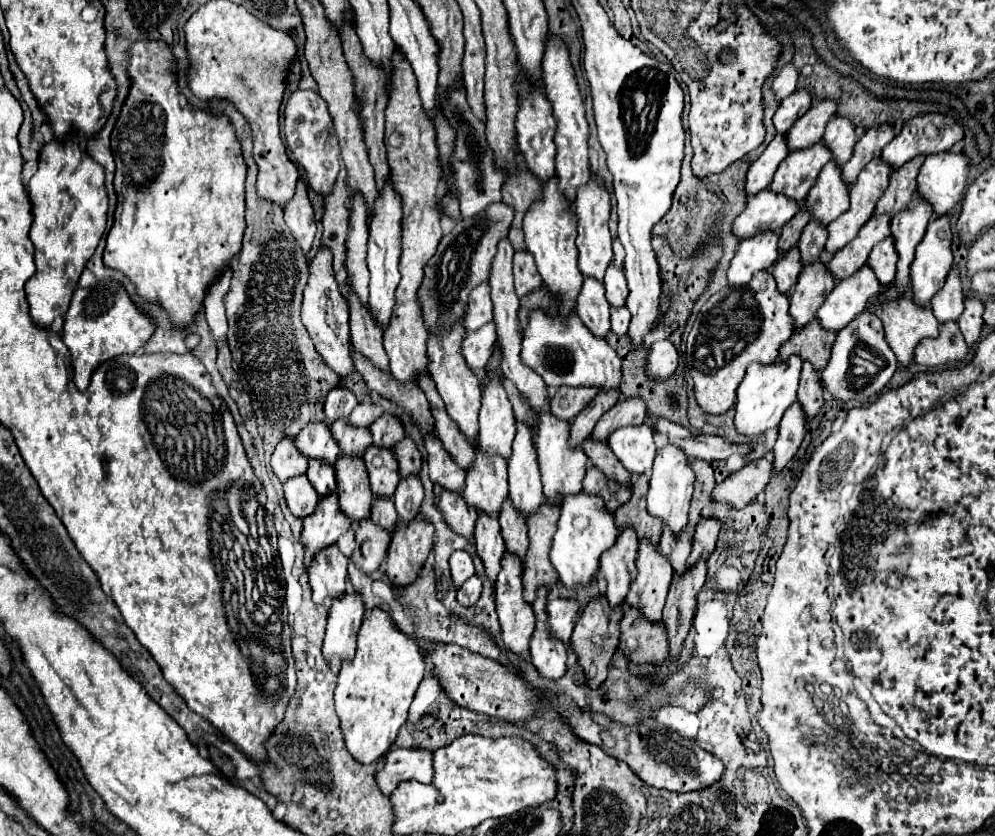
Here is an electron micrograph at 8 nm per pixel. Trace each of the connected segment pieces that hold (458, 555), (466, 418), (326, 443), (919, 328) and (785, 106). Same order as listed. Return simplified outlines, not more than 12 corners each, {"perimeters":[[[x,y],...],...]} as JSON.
{"perimeters":[[[466,551],[450,557],[450,575],[460,589],[474,575],[472,559]],[[464,325],[428,339],[430,377],[472,445],[482,391],[460,359]],[[310,423],[294,445],[308,459],[334,465],[340,455],[330,429]],[[876,311],[898,365],[908,367],[922,339],[938,337],[932,311]],[[804,89],[780,103],[774,115],[776,131],[784,135],[810,109]]]}

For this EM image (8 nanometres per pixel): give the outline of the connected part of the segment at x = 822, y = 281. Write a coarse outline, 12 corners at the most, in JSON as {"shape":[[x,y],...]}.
{"shape":[[822,261],[790,293],[794,329],[806,327],[834,285]]}

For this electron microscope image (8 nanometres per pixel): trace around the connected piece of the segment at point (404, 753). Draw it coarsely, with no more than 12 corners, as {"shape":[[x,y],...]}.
{"shape":[[398,749],[374,775],[388,797],[396,783],[432,781],[432,751]]}

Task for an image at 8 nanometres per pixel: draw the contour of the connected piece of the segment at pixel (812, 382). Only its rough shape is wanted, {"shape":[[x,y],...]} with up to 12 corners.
{"shape":[[802,365],[798,403],[812,421],[824,405],[820,375]]}

